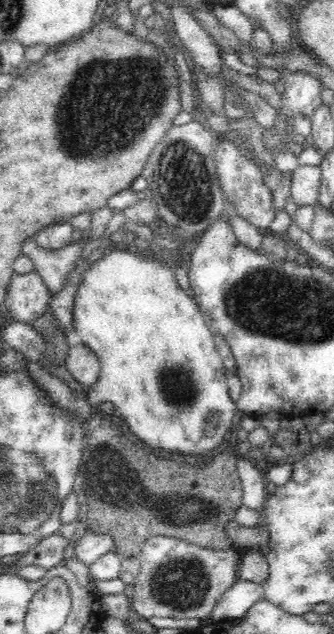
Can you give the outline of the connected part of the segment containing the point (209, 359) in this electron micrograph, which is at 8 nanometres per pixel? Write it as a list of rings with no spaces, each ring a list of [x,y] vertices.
[[[114,250],[114,252],[106,254],[104,258],[97,256],[90,260],[89,266],[86,267],[86,272],[82,274],[82,284],[80,284],[80,288],[76,290],[76,296],[74,296],[72,315],[74,315],[72,328],[80,336],[82,343],[93,350],[101,365],[98,380],[88,386],[86,397],[90,404],[98,405],[104,401],[112,402],[116,410],[120,410],[120,414],[122,414],[124,422],[128,424],[130,432],[138,436],[146,446],[162,448],[162,450],[168,450],[168,452],[178,452],[182,456],[204,456],[204,454],[210,454],[212,450],[220,448],[220,444],[224,442],[224,436],[228,434],[228,430],[232,426],[232,418],[234,418],[234,414],[238,410],[237,404],[234,403],[229,393],[227,370],[224,368],[222,358],[216,350],[214,333],[208,328],[207,322],[204,320],[196,302],[179,287],[175,271],[170,270],[167,266],[162,266],[160,262],[148,260],[148,258],[140,258],[139,254],[123,252],[123,250],[122,252]]]

